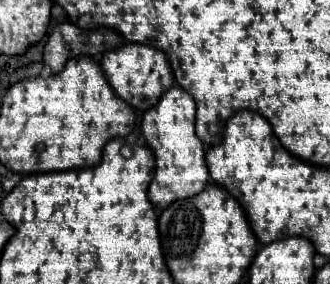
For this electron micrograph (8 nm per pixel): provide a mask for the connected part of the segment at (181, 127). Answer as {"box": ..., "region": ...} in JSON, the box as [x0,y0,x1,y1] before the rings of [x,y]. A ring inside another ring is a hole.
{"box":[142,87,208,209],"region":[[[172,87],[166,91],[158,105],[148,109],[142,119],[142,135],[146,145],[152,149],[156,157],[156,175],[148,189],[148,199],[156,209],[166,209],[170,203],[178,199],[188,199],[190,195],[198,195],[208,185],[208,171],[204,161],[204,143],[194,133],[196,121],[196,103],[180,87]]]}

